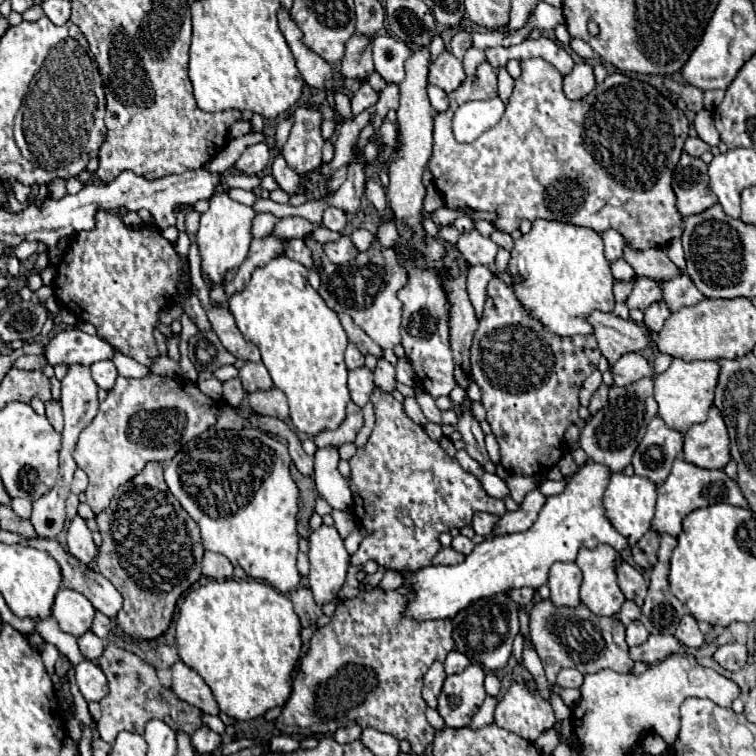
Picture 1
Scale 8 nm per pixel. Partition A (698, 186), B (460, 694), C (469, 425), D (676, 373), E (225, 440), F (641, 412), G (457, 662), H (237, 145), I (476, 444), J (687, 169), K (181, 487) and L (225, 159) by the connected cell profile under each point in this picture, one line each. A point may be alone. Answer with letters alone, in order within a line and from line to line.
A J
B
C I
D
E K
F
G
H L

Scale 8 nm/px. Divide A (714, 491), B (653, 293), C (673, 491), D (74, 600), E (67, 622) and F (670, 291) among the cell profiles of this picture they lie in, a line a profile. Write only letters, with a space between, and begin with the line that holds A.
A C
B
D E
F

